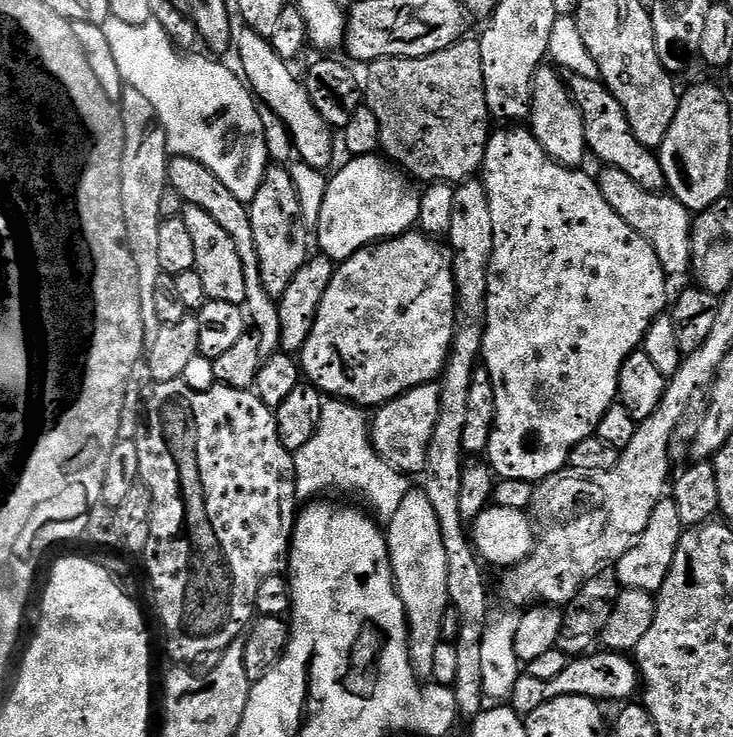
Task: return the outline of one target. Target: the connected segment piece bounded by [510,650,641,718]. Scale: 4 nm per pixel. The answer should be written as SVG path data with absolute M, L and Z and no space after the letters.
M593 650L586 656L577 656L569 659L566 670L555 678L530 678L522 674L518 682L514 682L514 690L510 697L510 706L521 717L528 717L538 706L550 702L554 698L563 696L585 696L597 702L604 700L620 700L628 702L637 695L641 687L639 671L631 659L625 653L609 650Z

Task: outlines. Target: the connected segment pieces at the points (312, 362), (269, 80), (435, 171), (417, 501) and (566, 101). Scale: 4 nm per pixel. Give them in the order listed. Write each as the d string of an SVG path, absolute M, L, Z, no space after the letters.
M419 230L404 232L393 240L381 240L378 244L370 244L358 250L337 267L334 278L330 282L330 290L326 290L326 298L322 298L322 306L318 306L318 314L314 326L310 330L310 338L306 338L306 346L298 353L298 363L303 379L313 384L319 392L328 398L347 400L357 406L379 406L388 400L406 394L411 388L423 384L431 384L443 373L444 363L452 351L452 339L456 333L458 309L456 306L456 283L452 273L452 257L449 249L439 239L433 238Z
M241 27L234 36L234 53L240 59L239 71L246 81L252 95L265 109L274 114L285 124L286 130L292 139L295 155L310 167L327 169L327 164L332 160L332 136L333 129L314 110L314 102L310 102L310 94L304 89L303 79L292 73L293 65L278 56L269 37L262 34L254 34L254 30Z
M465 38L459 44L450 46L446 50L438 50L438 54L430 54L422 58L382 58L371 61L367 65L368 84L363 85L362 96L366 101L366 107L374 110L374 118L378 118L378 130L380 131L380 147L383 155L387 157L393 165L399 166L413 181L424 180L425 185L430 184L463 184L465 180L473 179L484 167L484 155L488 145L490 135L490 117L486 106L486 90L484 89L484 79L482 78L482 50L475 39Z
M410 490L406 498L402 498L402 506L398 506L392 519L387 521L388 557L392 563L392 577L396 580L396 589L402 598L402 606L408 619L408 645L412 668L417 677L431 677L434 670L434 650L442 643L443 615L450 607L446 590L446 549L442 547L442 530L438 526L438 514L434 514L434 506L423 490Z
M541 66L536 71L532 83L532 115L530 130L536 135L536 140L544 147L546 154L552 160L564 164L567 168L576 168L586 157L588 143L584 119L580 113L580 105L572 101L565 81L555 72L555 67Z

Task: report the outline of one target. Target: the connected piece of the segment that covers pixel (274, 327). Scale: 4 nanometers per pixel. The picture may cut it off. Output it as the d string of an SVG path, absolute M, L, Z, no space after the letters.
M172 156L168 161L168 186L182 194L185 205L206 210L222 230L234 240L234 250L242 260L242 270L246 274L246 302L243 307L250 317L251 327L260 336L262 354L265 358L280 351L280 327L278 326L277 301L262 286L262 274L258 266L258 250L254 246L254 226L250 226L248 204L239 201L202 163L194 158Z

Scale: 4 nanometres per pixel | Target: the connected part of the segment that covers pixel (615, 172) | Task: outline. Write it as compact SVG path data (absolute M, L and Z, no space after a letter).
M607 166L599 169L598 183L602 190L602 198L610 202L610 206L650 246L654 246L654 254L658 254L658 262L662 262L662 270L665 276L675 278L675 276L689 275L692 266L692 255L690 254L690 238L692 237L693 213L688 211L682 202L678 202L676 197L664 192L647 192L634 182L634 178L629 178L627 174L622 174L622 170L609 168Z

